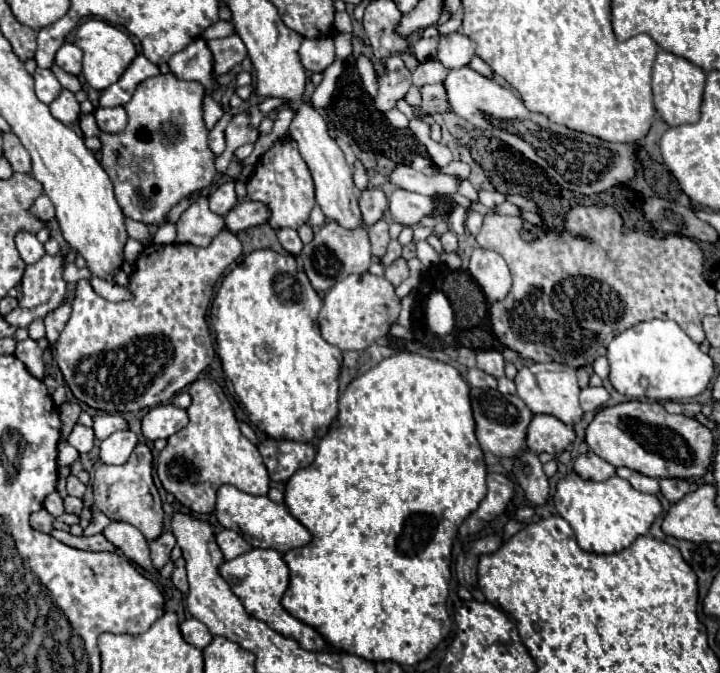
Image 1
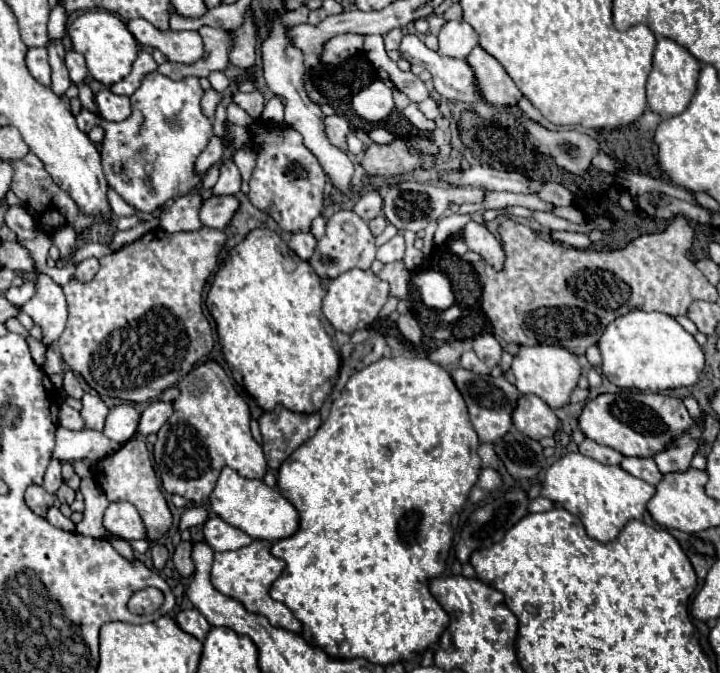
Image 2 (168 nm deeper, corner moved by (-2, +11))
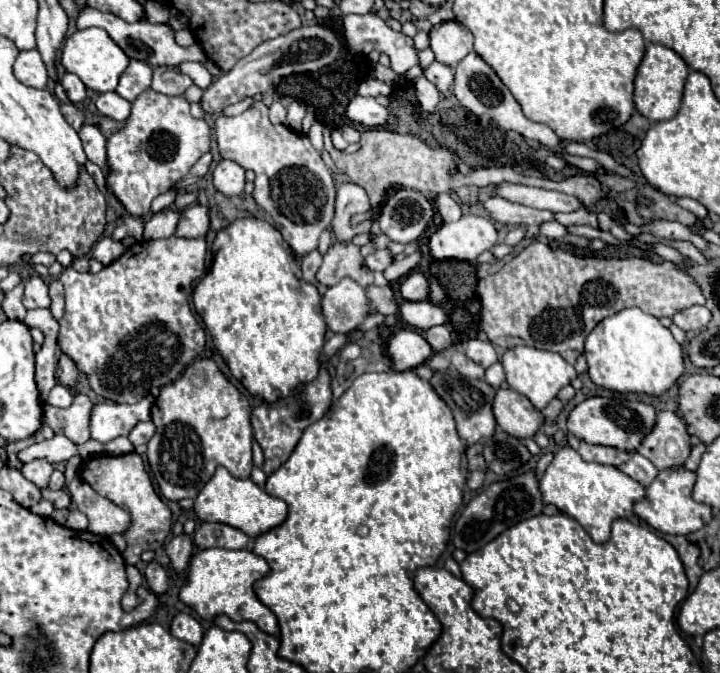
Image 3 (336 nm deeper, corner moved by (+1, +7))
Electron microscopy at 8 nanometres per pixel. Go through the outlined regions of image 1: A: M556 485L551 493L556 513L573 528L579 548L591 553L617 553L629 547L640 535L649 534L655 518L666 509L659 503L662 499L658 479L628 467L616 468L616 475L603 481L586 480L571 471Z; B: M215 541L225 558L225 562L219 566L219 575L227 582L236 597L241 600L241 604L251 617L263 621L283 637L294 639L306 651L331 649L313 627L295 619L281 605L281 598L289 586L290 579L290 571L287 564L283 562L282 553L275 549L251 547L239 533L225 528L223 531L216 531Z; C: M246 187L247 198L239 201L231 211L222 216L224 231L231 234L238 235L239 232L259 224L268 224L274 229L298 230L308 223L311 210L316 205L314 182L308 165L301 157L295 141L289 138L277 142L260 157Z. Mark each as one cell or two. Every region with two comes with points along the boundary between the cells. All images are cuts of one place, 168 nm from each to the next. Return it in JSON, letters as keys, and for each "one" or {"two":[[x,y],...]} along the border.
{"A":{"two":[[616,475],[625,478],[638,490],[658,496]]},"B":{"two":[[253,548],[235,558],[225,560]]},"C":{"two":[[247,198],[259,201],[266,207],[268,212],[267,223]]}}

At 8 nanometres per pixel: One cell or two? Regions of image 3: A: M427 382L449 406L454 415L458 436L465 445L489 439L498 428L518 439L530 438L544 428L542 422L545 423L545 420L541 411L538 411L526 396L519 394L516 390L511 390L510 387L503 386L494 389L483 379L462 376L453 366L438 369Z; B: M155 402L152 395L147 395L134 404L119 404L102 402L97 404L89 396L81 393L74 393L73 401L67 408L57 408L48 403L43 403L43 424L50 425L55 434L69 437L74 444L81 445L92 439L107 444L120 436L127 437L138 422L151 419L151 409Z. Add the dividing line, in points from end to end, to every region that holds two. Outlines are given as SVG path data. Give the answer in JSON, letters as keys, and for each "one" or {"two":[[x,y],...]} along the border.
{"A":{"two":[[495,389],[492,413],[495,424],[498,427]]},"B":{"two":[[95,403],[89,411],[88,430],[91,438]]}}

